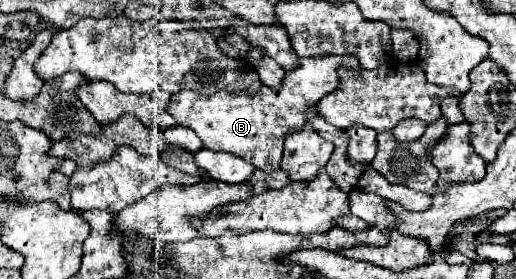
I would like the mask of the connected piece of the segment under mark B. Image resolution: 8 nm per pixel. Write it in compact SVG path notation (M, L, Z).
M322 55L322 57L308 57L302 59L302 63L298 65L298 69L288 71L284 77L284 85L280 87L280 91L268 91L268 87L262 87L262 91L250 95L244 91L236 91L236 93L228 93L228 91L216 91L212 95L198 95L194 91L180 91L174 93L170 97L170 105L168 105L168 113L178 121L178 125L192 129L204 143L204 149L210 151L226 151L232 155L240 155L244 161L252 163L254 167L258 167L260 171L276 171L280 167L280 159L282 159L282 149L284 149L284 139L290 131L294 129L302 129L306 119L304 113L310 105L318 103L318 99L322 99L328 93L334 93L338 89L338 71L340 69L348 69L348 71L360 71L360 63L358 57L354 55Z

